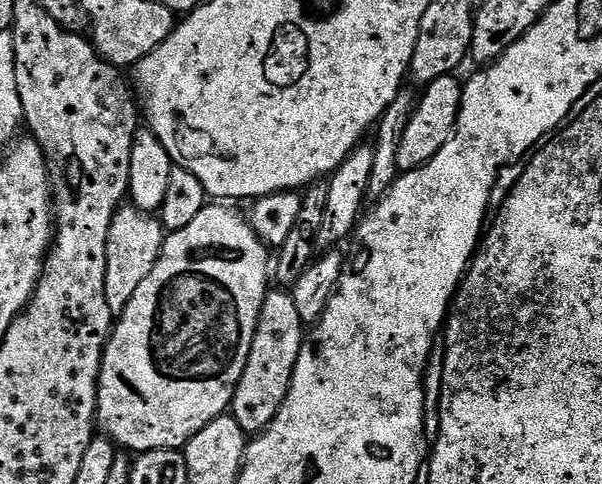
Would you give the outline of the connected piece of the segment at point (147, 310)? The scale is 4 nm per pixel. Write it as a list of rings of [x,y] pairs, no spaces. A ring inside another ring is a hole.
[[[206,204],[187,228],[166,237],[151,276],[139,284],[105,343],[95,422],[122,451],[181,450],[191,436],[233,405],[239,376],[243,376],[247,356],[251,356],[259,312],[271,289],[271,250],[254,232],[252,221],[229,206]]]

